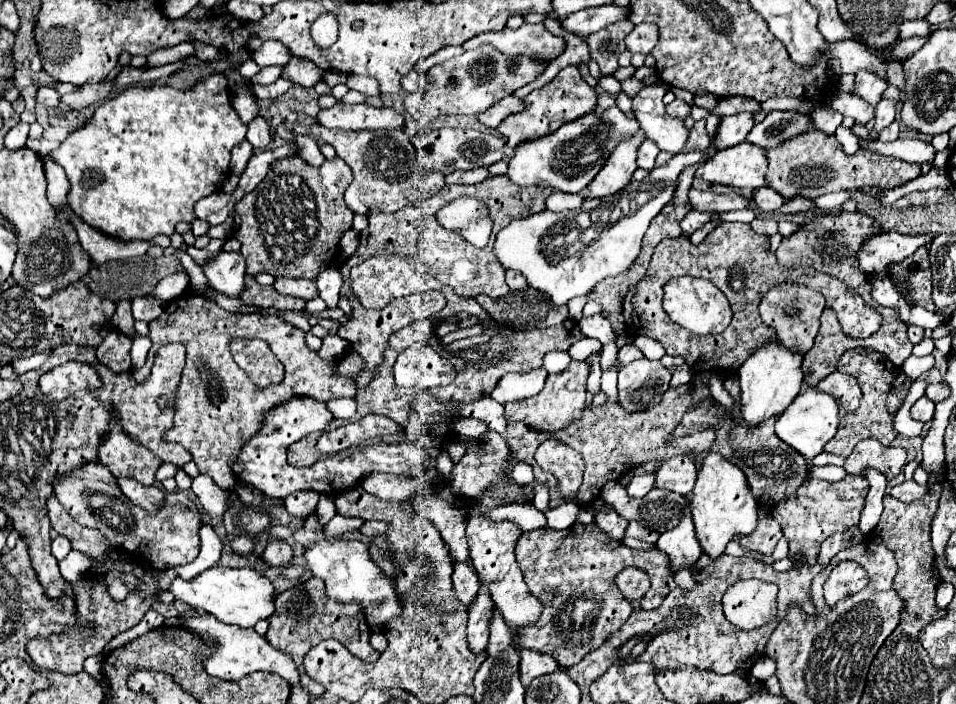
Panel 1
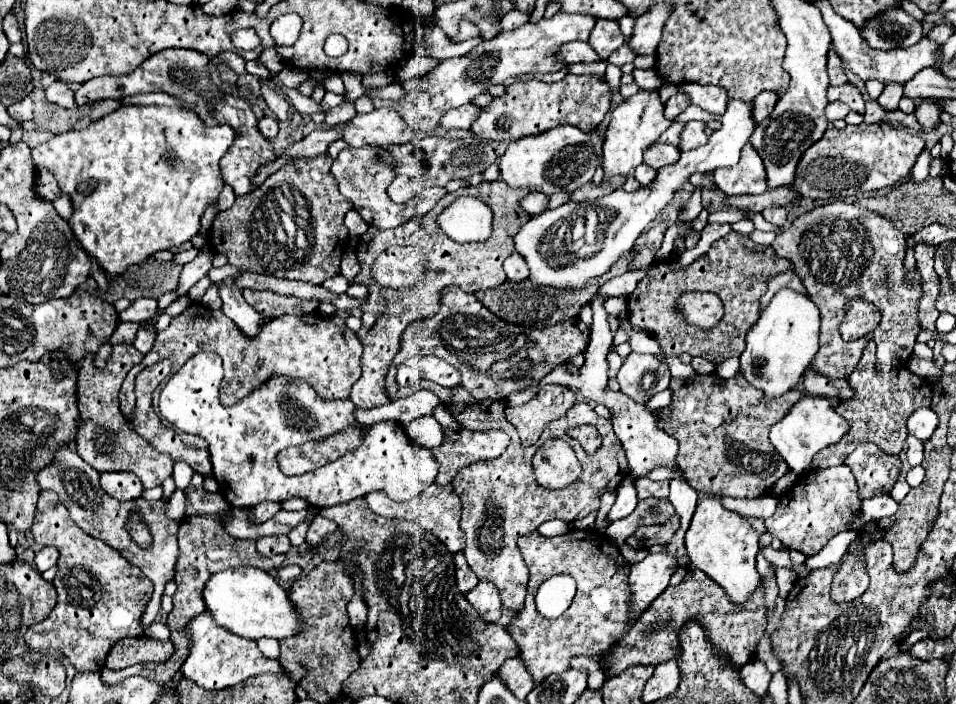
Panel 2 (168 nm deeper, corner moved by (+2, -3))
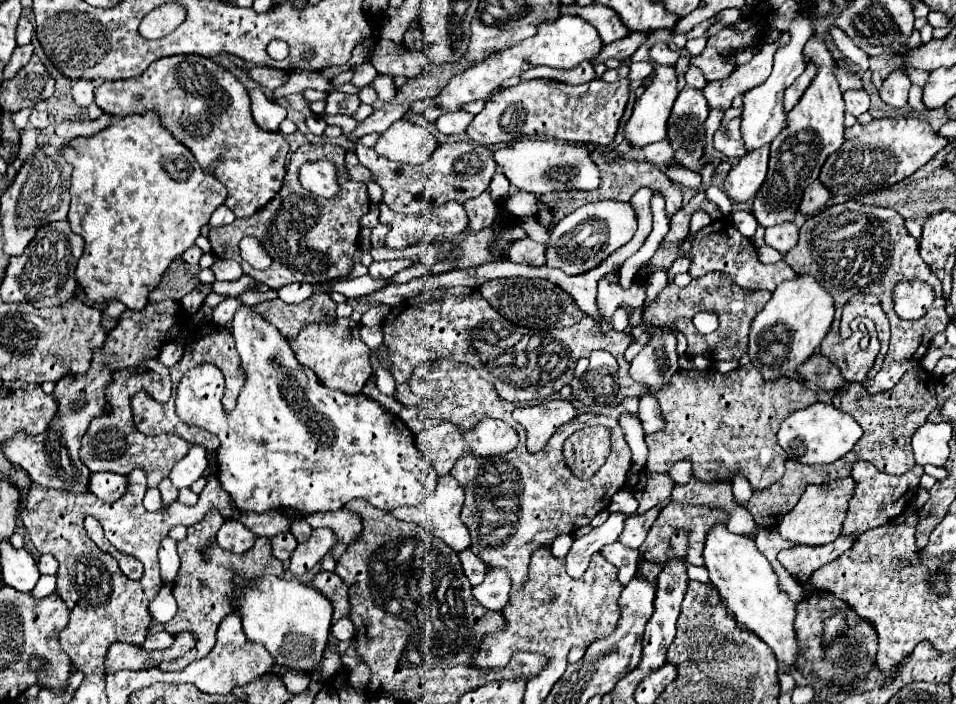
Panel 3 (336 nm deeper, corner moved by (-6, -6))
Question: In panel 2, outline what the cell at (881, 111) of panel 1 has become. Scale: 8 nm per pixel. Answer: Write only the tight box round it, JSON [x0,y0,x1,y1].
[878,84,902,110]

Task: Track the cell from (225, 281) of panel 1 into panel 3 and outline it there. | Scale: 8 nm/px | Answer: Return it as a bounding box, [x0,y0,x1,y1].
[176,305,438,515]

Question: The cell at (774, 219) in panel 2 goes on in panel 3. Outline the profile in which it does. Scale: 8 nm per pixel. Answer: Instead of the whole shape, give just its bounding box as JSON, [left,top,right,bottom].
[766,223,798,253]

